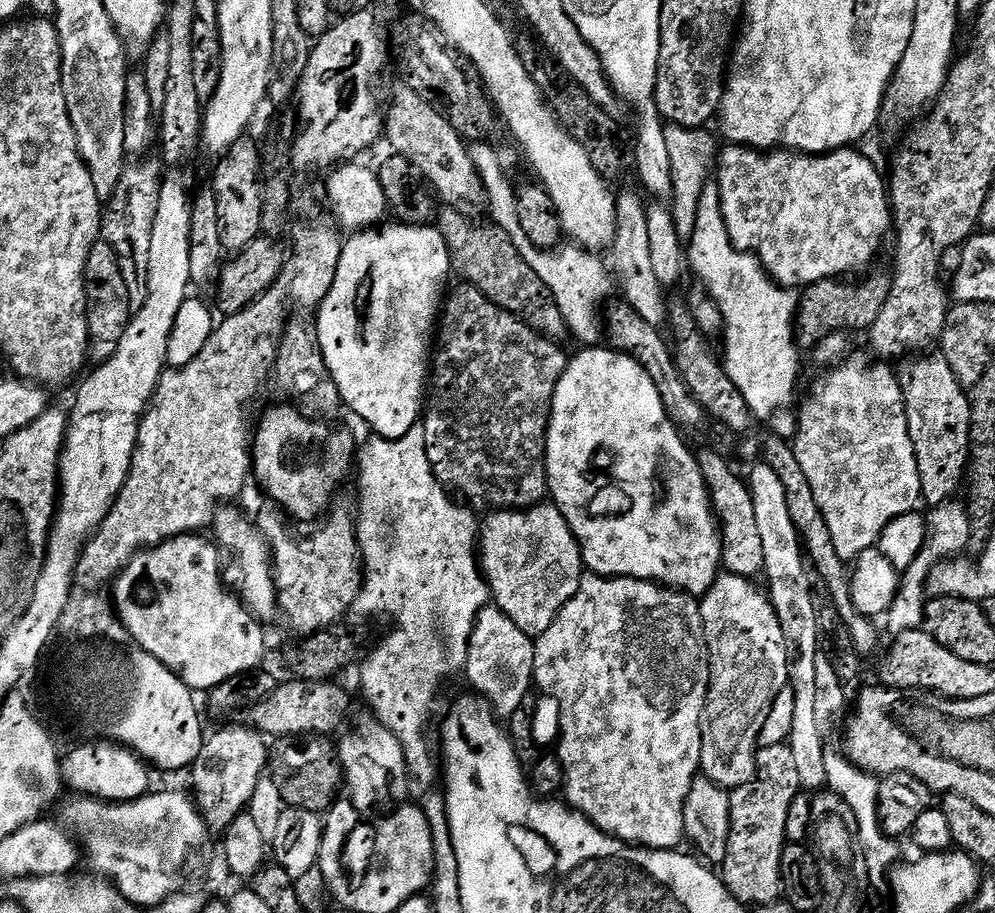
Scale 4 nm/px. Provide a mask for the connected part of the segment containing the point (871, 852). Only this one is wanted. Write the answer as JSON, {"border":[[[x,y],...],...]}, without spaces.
{"border":[[[825,749],[824,768],[826,768],[827,787],[839,795],[844,803],[851,809],[856,822],[855,832],[857,834],[857,847],[860,855],[867,865],[871,877],[885,874],[899,861],[899,844],[893,837],[885,836],[877,822],[877,796],[879,779],[871,773],[864,773],[859,767],[848,759],[841,751]]]}

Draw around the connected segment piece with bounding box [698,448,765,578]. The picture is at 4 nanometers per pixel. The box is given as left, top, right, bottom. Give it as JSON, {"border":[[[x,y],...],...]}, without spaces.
{"border":[[[704,448],[698,452],[700,473],[708,487],[708,501],[712,503],[712,514],[716,517],[716,526],[720,530],[722,564],[735,576],[756,578],[763,573],[765,551],[762,548],[761,535],[758,534],[757,516],[754,515],[754,500],[745,477],[732,472],[732,468],[716,452]]]}

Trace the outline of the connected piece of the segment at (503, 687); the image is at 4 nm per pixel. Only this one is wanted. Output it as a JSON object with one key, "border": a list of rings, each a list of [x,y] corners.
{"border":[[[489,606],[476,615],[469,642],[466,676],[475,691],[492,705],[497,717],[510,718],[525,703],[528,687],[534,684],[533,637],[522,634],[500,608]]]}

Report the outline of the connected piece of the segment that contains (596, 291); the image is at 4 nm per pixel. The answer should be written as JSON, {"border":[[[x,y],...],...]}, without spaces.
{"border":[[[505,229],[507,236],[511,240],[511,245],[517,247],[518,254],[529,263],[530,268],[547,288],[554,294],[555,301],[558,302],[562,316],[566,319],[569,333],[581,340],[581,345],[585,347],[599,347],[603,341],[602,324],[598,320],[598,304],[603,305],[614,282],[609,272],[599,259],[600,256],[593,251],[580,247],[576,244],[561,245],[558,249],[540,248],[530,240],[524,230],[512,232]]]}

